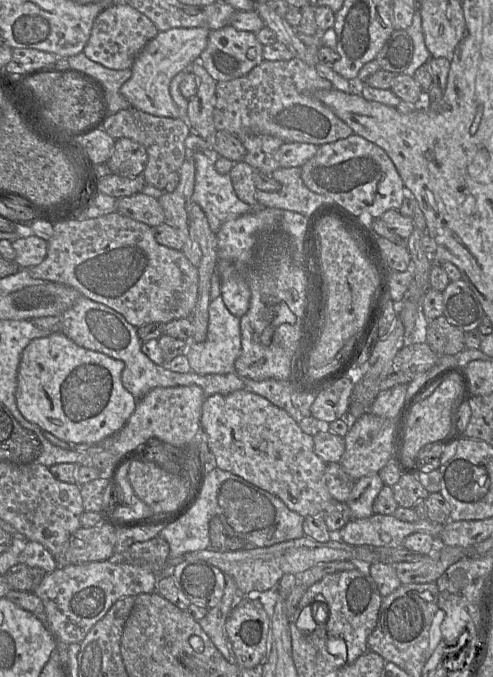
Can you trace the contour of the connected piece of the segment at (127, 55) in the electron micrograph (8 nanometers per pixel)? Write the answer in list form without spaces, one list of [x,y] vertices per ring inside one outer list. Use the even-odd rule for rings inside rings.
[[[113,4],[96,17],[83,53],[90,60],[109,69],[128,69],[132,67],[142,49],[159,32],[156,25],[135,8],[127,4]]]

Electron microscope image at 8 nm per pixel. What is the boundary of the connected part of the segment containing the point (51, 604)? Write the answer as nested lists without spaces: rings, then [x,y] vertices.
[[[110,559],[58,567],[33,591],[43,602],[46,626],[64,644],[80,644],[90,629],[122,597],[155,592],[158,574],[150,566]]]

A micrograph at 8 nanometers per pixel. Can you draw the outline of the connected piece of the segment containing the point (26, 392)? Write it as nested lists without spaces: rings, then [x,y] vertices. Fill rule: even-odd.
[[[54,333],[47,337],[34,339],[23,350],[18,367],[17,387],[15,392],[17,407],[26,420],[39,426],[42,431],[50,432],[55,437],[67,442],[68,444],[99,445],[102,441],[112,437],[118,431],[120,431],[136,408],[138,400],[124,388],[121,381],[121,373],[124,366],[125,364],[121,360],[117,360],[103,353],[78,346],[62,333]]]

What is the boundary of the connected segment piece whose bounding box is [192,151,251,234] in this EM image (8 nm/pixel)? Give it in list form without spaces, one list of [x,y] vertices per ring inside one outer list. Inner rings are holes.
[[[199,151],[193,154],[193,159],[195,187],[192,200],[202,208],[211,231],[216,234],[226,220],[251,211],[251,207],[237,197],[230,175],[217,172],[215,158]]]

